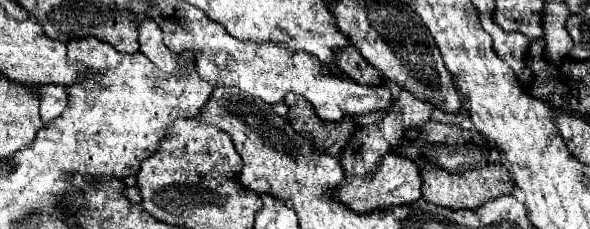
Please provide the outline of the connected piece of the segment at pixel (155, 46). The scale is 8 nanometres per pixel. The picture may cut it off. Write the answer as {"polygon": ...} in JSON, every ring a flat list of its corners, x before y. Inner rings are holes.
{"polygon":[[147,19,139,27,139,49,157,65,163,67,163,71,185,71,185,67,195,65,195,59,183,59,183,63,171,61,175,53,163,43,163,29,153,21]]}

